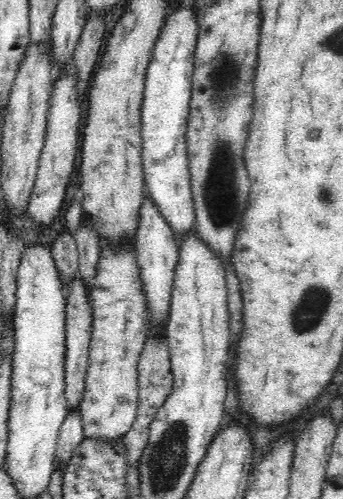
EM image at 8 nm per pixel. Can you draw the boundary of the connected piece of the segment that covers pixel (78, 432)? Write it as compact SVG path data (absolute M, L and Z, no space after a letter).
M73 409L72 413L66 416L62 427L57 435L56 445L56 465L60 465L61 471L67 469L77 445L81 445L83 439L84 428L83 422L81 422L81 411Z

